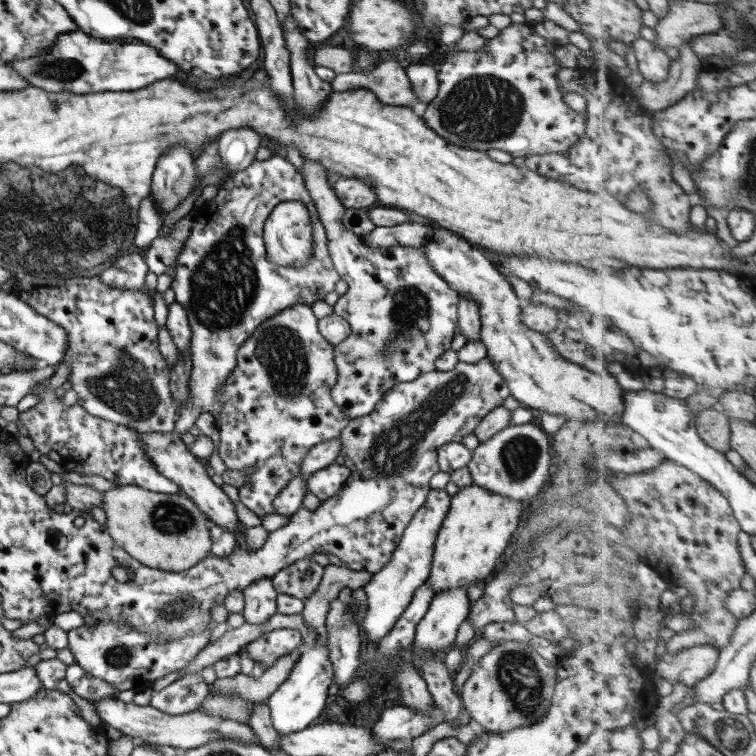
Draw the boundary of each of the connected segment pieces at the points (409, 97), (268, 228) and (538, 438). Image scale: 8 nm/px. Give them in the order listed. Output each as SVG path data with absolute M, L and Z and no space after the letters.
M390 53L386 60L369 72L342 72L331 82L334 91L347 91L354 87L370 89L384 104L412 109L420 103L418 95L412 91L410 79L404 66Z
M286 201L276 205L266 219L263 238L266 256L270 262L286 268L304 266L313 254L312 226L306 205L298 201Z
M530 422L515 425L510 423L492 438L480 443L473 451L467 468L473 486L520 503L529 503L538 498L538 494L545 492L554 468L552 457L552 449L544 430Z

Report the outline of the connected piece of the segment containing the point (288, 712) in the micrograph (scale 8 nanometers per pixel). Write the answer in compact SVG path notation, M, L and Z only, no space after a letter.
M321 635L318 637L318 641L314 643L314 647L304 649L290 676L266 700L270 707L270 718L274 729L280 736L309 728L310 723L320 716L320 712L326 706L328 686L332 684L334 678L333 664L329 652L328 639L325 635Z

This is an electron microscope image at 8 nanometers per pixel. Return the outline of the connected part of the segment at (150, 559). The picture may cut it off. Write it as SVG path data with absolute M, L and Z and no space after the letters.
M120 485L116 489L104 492L102 509L104 509L108 518L106 530L110 537L144 566L154 567L166 572L178 572L196 566L198 562L204 560L210 554L212 523L198 509L196 503L183 494L161 494L145 490L140 486Z

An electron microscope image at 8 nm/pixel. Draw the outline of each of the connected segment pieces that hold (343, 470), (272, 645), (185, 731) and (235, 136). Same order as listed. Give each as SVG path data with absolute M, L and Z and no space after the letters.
M333 463L327 468L317 470L306 480L307 490L324 502L334 497L344 487L350 474L351 470L345 465Z
M280 628L264 633L248 642L246 651L254 662L260 661L265 668L274 665L280 657L292 653L302 645L300 630Z
M100 698L100 700L92 703L95 705L96 712L104 726L114 728L131 738L150 744L158 744L158 746L174 746L174 748L187 750L210 744L212 740L218 740L218 738L236 740L236 742L242 742L246 746L248 744L261 745L260 739L249 725L241 724L241 722L228 719L228 717L214 716L206 713L206 711L169 715L153 706L139 706L132 701L126 703L118 698Z
M232 128L220 134L216 141L224 170L234 170L237 173L248 168L256 161L261 140L260 134L252 128Z

